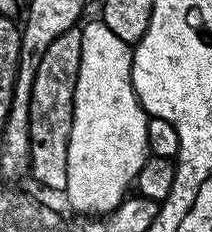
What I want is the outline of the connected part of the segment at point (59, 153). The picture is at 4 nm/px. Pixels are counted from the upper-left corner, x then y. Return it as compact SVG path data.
M80 27L66 29L42 53L42 61L38 61L38 73L34 73L32 92L30 93L30 155L29 167L31 177L37 179L44 187L63 193L66 189L66 149L70 145L70 125L74 113L74 89L78 81L78 69L82 57L82 33Z

